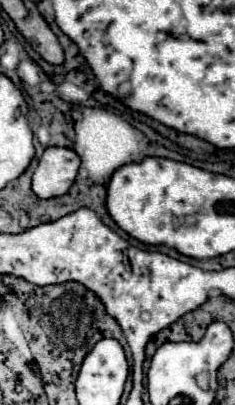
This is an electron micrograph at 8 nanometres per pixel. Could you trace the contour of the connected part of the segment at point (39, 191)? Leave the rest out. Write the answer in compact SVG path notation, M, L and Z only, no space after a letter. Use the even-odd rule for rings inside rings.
M47 147L33 175L33 193L39 199L65 195L75 181L79 163L81 159L73 149Z

